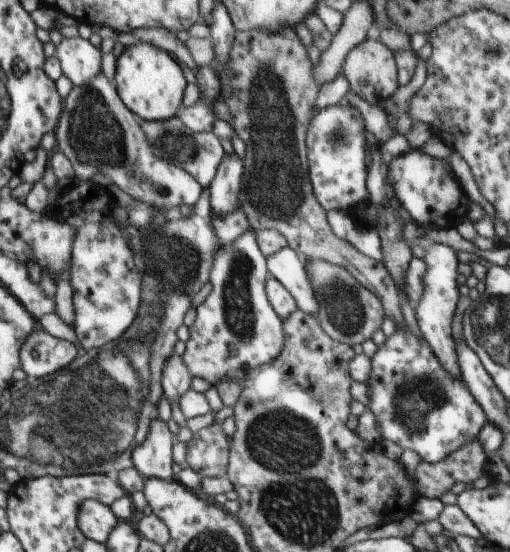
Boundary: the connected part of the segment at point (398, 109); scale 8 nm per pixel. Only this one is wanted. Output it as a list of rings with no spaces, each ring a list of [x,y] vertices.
[[[418,60],[413,78],[405,85],[399,86],[393,96],[387,100],[378,103],[384,108],[390,125],[399,131],[399,134],[405,135],[412,128],[414,123],[409,114],[410,98],[418,93],[425,82],[427,76],[427,60]]]

